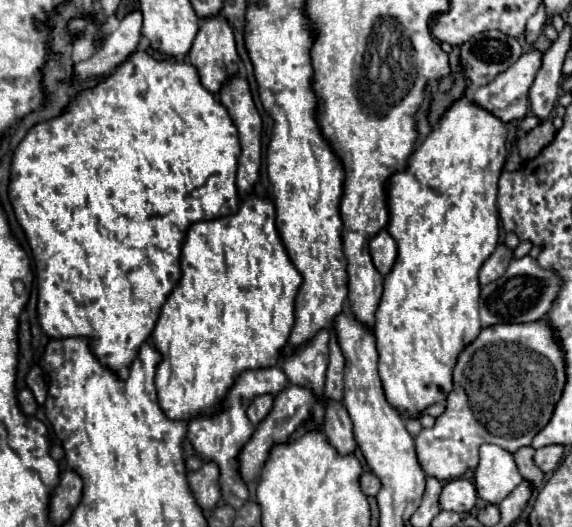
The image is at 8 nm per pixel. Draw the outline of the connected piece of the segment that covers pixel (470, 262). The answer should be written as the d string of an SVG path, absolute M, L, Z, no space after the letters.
M464 96L462 100L458 100L440 120L440 126L436 126L430 136L416 148L416 152L410 156L408 166L404 172L398 172L390 178L388 182L388 206L390 206L390 224L388 224L388 232L390 236L396 240L398 244L398 258L396 264L392 268L392 272L384 278L384 294L382 300L378 304L376 310L376 324L374 324L374 334L376 334L376 348L380 354L380 362L378 362L378 370L380 370L380 380L382 380L382 388L384 388L384 396L388 400L388 404L398 410L398 414L406 420L414 420L420 418L422 410L426 410L428 406L446 400L446 396L452 392L452 370L454 364L460 356L460 352L472 344L482 326L480 326L480 318L478 318L478 298L480 298L480 284L478 284L478 270L480 266L486 262L486 258L496 250L498 246L498 208L496 208L496 192L498 192L498 178L502 174L504 168L504 160L506 160L506 124L496 120L496 116L492 116L490 112L484 112L480 106L472 104L472 100L468 96Z

